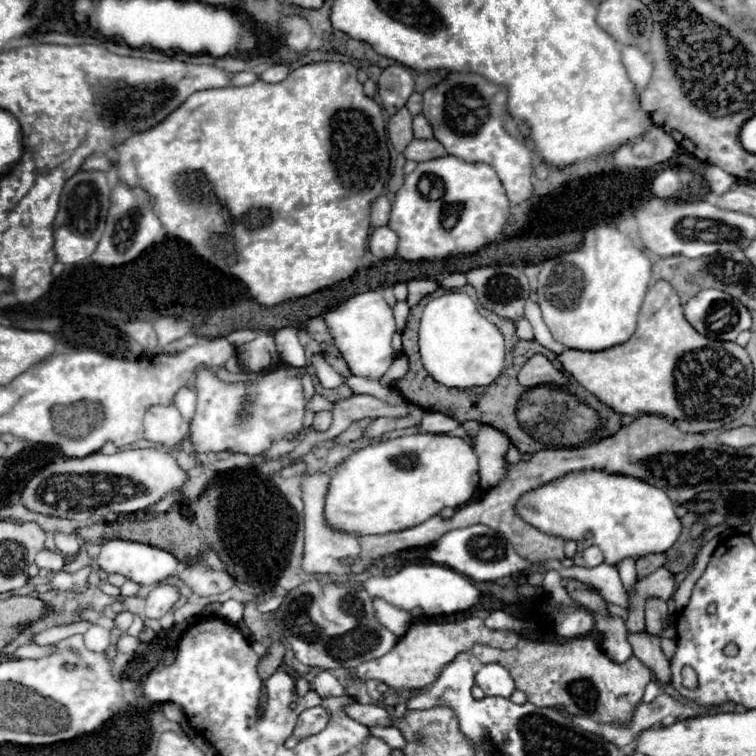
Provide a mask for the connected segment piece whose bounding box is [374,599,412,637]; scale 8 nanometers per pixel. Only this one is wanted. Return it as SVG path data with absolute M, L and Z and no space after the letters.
M374 599L376 603L376 617L378 621L388 627L396 637L402 637L404 631L408 629L408 625L412 623L412 617L408 611L400 611L398 607L390 605L388 601L384 599Z

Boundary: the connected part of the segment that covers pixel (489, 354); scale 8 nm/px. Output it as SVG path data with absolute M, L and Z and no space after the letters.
M448 291L426 303L418 327L418 347L428 375L446 387L466 389L490 385L500 375L504 363L502 333L478 313L474 301L462 291Z

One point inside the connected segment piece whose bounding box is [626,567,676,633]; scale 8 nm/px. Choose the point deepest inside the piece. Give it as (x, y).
(660, 584)

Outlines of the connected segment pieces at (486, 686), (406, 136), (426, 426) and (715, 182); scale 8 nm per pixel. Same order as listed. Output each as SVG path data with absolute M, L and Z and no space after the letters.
M488 663L482 665L476 675L474 675L476 685L486 693L486 695L500 695L500 697L510 697L514 687L514 681L508 673L506 667L500 663Z
M402 107L400 111L396 111L396 115L390 117L390 121L388 121L388 137L390 137L390 141L392 141L392 145L396 147L398 153L402 153L406 149L406 145L414 139L412 115L408 113L406 107Z
M426 413L420 421L420 427L426 433L448 433L458 427L458 421L446 417L446 415L440 415L440 413Z
M706 165L706 169L704 169L704 179L706 179L706 183L708 183L710 193L714 193L714 195L726 193L726 191L736 183L736 177L734 177L734 175L728 175L726 171L722 171L722 169L716 167L716 165Z

